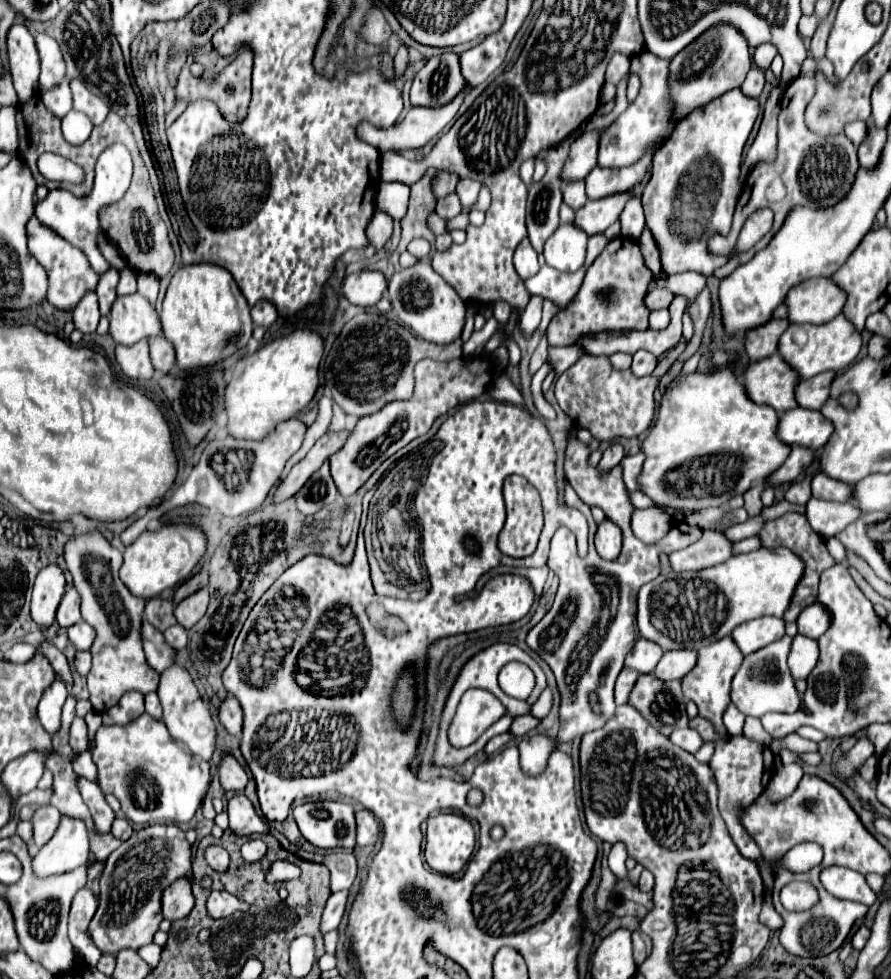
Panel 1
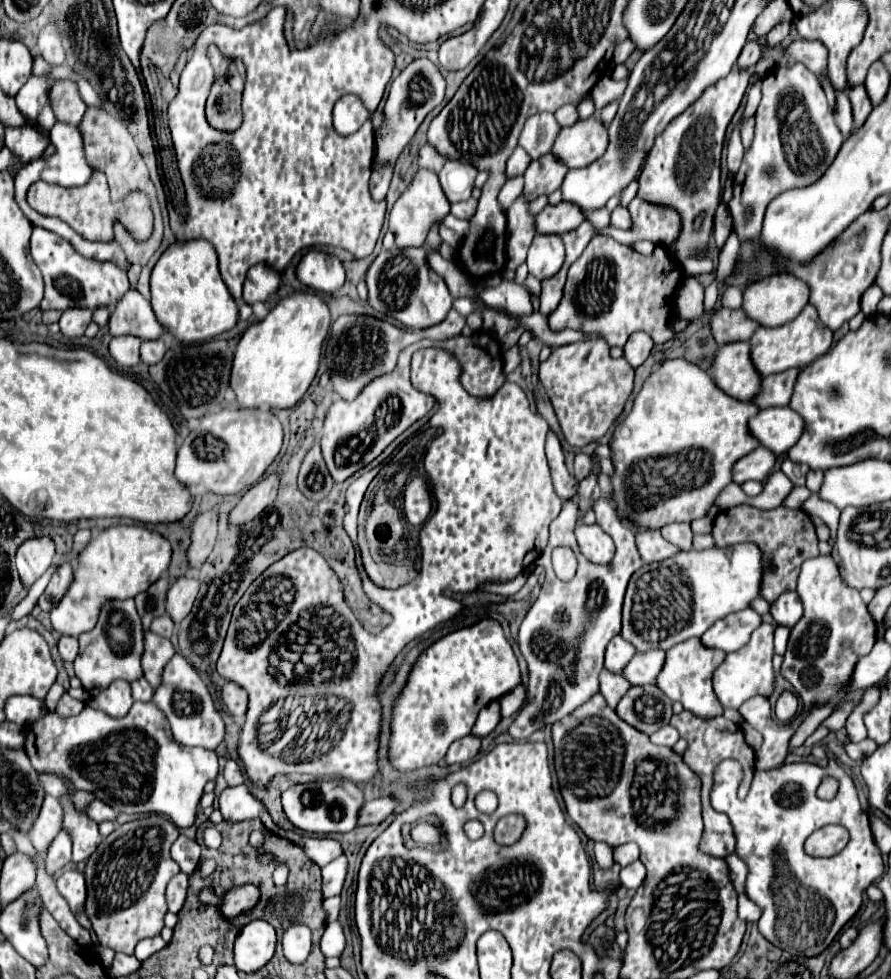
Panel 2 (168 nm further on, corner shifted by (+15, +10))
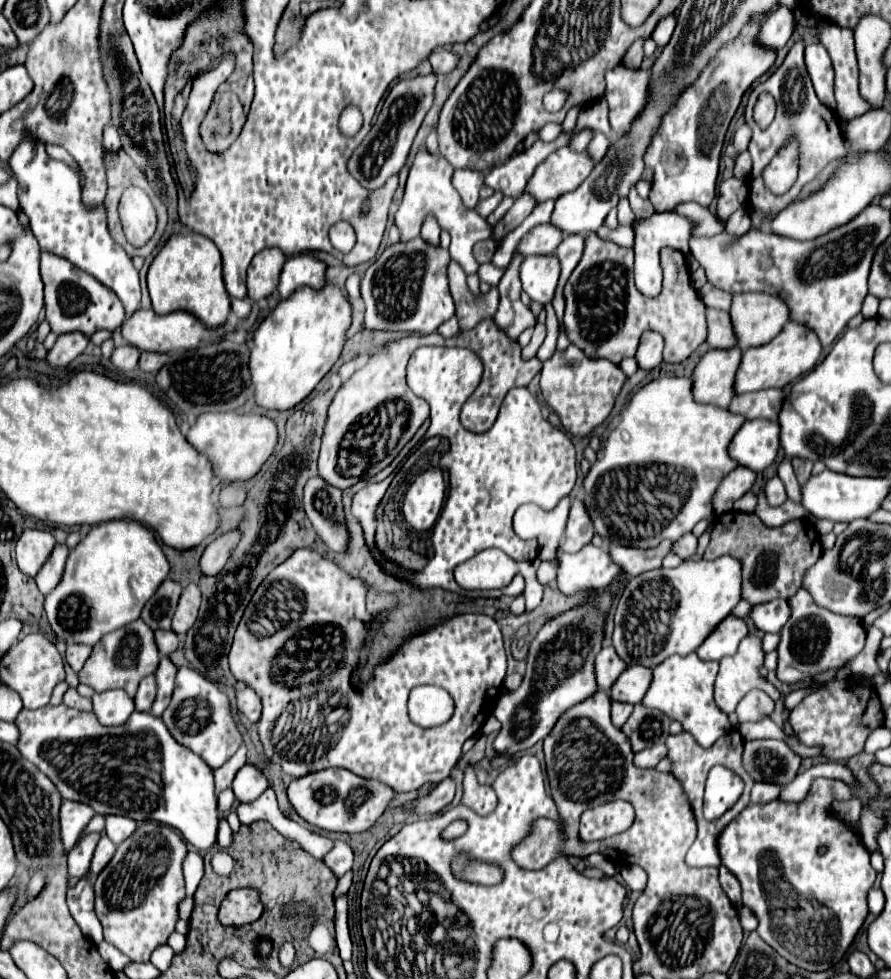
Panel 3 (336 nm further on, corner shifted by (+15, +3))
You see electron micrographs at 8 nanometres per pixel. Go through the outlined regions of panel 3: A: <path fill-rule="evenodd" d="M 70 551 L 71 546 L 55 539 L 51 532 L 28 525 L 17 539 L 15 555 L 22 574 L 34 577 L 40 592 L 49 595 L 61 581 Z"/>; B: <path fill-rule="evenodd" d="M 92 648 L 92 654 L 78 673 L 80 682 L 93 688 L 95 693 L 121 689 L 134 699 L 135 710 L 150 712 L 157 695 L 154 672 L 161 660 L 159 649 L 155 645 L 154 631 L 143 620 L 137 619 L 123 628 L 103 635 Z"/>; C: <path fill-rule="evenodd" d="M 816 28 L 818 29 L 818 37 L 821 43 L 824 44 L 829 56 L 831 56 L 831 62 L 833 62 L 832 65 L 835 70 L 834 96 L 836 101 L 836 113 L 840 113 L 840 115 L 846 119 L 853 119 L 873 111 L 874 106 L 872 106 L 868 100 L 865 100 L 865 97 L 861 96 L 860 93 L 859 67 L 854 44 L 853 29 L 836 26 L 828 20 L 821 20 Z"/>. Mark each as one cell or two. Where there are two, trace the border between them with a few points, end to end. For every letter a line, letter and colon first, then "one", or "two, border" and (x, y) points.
A: two, border (58, 541), (52, 547), (50, 554), (34, 577)
B: two, border (153, 674), (147, 675), (138, 684), (134, 698)
C: one

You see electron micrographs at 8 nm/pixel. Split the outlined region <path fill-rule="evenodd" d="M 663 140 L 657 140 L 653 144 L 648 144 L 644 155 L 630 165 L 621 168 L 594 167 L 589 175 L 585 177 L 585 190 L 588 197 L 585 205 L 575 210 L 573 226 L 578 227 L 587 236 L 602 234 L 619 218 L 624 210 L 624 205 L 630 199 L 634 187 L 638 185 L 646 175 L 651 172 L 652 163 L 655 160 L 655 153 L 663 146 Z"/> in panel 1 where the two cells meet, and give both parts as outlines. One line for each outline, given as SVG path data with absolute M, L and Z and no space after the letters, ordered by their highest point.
M657 140L653 144L648 144L644 155L629 167L594 167L585 177L588 200L602 200L611 195L632 193L634 187L651 172L655 153L663 146L663 142L663 140Z
M631 192L627 194L616 194L611 195L611 197L604 198L602 200L588 200L585 205L581 206L580 209L575 210L575 216L573 221L573 226L578 227L587 236L594 236L597 234L602 234L619 218L624 210L624 205L630 199Z

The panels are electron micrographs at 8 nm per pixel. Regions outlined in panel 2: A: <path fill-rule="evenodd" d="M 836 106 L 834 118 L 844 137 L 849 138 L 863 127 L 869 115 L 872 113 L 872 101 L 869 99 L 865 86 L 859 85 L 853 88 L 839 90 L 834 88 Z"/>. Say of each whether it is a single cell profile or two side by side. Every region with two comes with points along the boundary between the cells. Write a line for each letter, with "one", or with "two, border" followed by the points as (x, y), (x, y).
A: two, border (847, 89), (852, 115), (850, 133)

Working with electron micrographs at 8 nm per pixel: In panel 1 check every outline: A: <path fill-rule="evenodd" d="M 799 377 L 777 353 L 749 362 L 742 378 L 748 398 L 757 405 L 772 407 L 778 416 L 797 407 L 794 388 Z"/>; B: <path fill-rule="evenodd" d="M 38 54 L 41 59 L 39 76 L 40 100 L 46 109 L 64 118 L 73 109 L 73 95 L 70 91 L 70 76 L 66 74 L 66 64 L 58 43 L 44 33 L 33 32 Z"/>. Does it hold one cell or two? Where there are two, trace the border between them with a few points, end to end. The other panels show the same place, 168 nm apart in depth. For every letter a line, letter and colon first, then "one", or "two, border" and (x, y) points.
A: one
B: two, border (65, 73), (58, 82), (40, 91)

